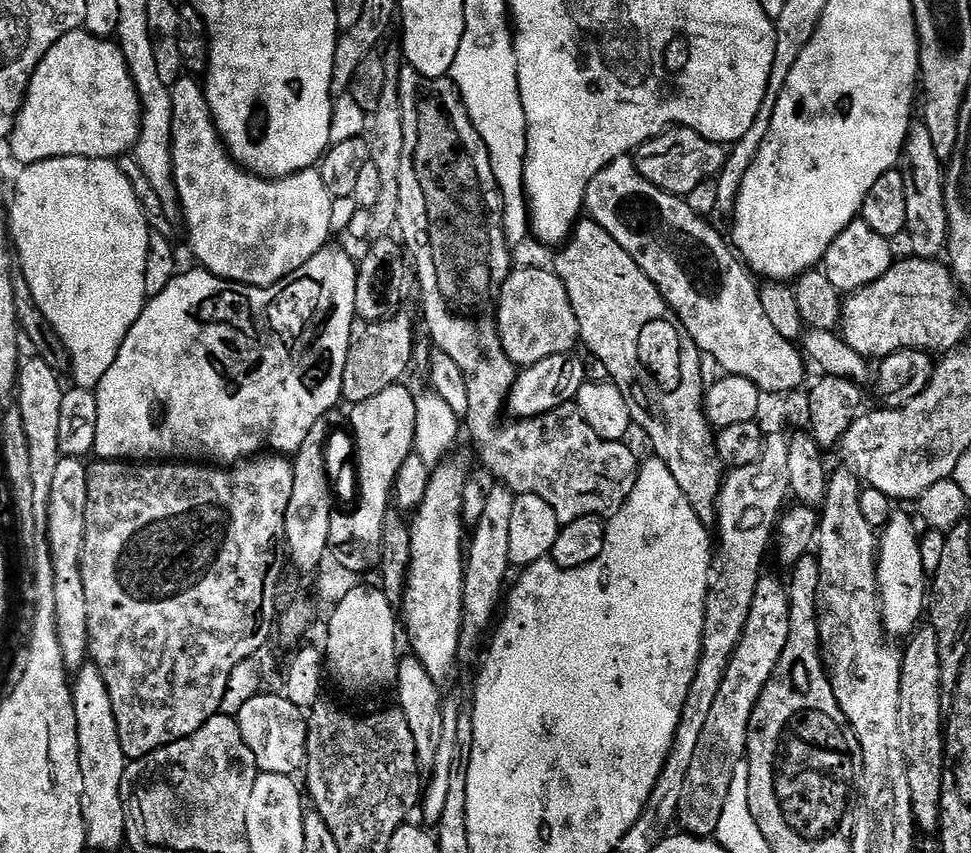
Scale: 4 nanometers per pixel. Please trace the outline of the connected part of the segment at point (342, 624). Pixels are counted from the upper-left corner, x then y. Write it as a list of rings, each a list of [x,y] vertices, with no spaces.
[[[359,584],[331,612],[324,645],[329,673],[331,670],[344,689],[356,694],[391,687],[396,681],[400,661],[396,650],[398,616],[381,587]]]

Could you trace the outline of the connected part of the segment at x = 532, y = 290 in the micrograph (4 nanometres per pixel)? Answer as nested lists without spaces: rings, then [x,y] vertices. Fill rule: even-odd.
[[[519,268],[513,269],[500,287],[496,322],[509,360],[516,367],[525,368],[554,354],[572,352],[579,343],[580,327],[570,305],[569,294],[555,271]]]

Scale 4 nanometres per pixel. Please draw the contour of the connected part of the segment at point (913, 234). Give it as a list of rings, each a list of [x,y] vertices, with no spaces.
[[[913,122],[908,128],[904,149],[900,151],[899,167],[906,182],[906,226],[911,255],[917,260],[934,260],[945,255],[948,247],[948,219],[944,197],[945,165],[934,150],[930,131],[923,122]]]

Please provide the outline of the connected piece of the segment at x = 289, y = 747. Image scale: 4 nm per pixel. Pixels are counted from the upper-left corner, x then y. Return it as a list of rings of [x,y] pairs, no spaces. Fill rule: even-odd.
[[[284,694],[252,696],[235,716],[235,722],[254,754],[254,762],[260,772],[295,777],[296,771],[305,767],[308,758],[308,722],[305,709],[290,702]]]

